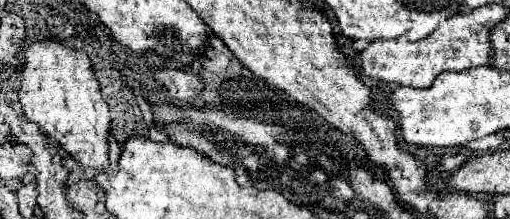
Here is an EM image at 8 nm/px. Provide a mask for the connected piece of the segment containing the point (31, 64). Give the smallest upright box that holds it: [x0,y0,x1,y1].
[19,39,109,169]

